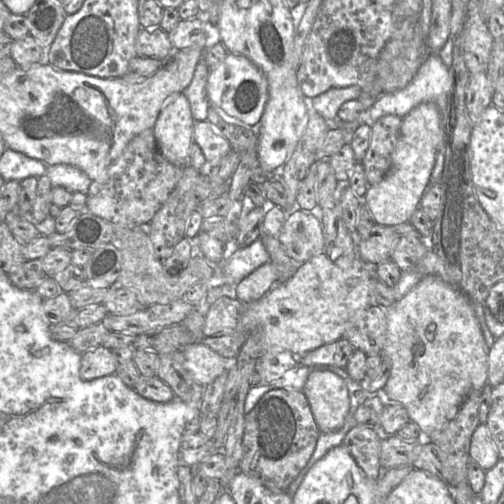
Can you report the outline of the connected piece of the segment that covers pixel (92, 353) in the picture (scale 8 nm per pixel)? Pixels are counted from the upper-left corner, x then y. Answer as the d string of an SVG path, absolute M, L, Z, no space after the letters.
M100 345L82 354L80 377L83 381L95 381L113 376L118 364L112 351Z

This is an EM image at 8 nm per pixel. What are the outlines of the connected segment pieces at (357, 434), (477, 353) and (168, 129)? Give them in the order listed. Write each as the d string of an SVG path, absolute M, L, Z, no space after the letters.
M355 425L343 440L343 445L357 465L370 479L378 479L383 470L380 466L380 447L383 435L377 428Z
M435 275L424 276L419 283L403 298L397 300L390 308L385 309L387 316L386 341L382 350L382 357L390 362L390 374L384 390L390 400L401 403L407 410L410 421L416 423L424 437L428 438L431 433L442 429L447 423L455 418L462 404L472 391L482 390L488 381L488 352L489 348L475 315L470 299L457 288L444 282Z
M184 93L174 94L159 112L153 127L160 153L172 164L188 164L193 142L193 117Z

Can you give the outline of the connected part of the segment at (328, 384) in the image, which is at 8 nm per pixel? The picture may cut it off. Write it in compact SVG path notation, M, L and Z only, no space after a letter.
M316 368L310 372L302 392L321 433L333 433L342 428L349 411L349 395L340 376Z

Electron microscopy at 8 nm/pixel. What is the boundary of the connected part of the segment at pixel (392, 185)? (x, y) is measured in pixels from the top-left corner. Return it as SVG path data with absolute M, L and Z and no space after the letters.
M422 103L403 119L399 137L392 153L389 172L377 184L370 185L362 198L371 210L376 223L394 226L409 222L429 187L436 155L446 141L446 131L438 108L432 103Z

